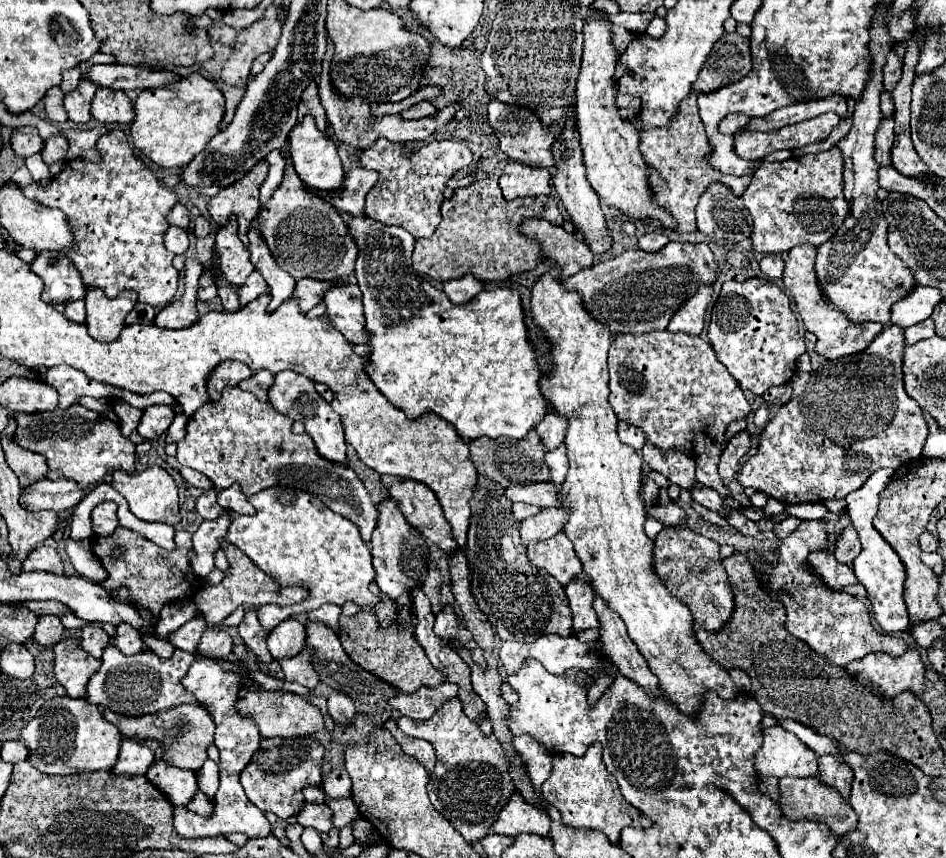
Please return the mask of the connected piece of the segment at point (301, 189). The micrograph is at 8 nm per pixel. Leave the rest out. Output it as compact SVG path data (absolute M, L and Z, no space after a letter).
M282 149L282 155L286 159L284 179L274 191L270 203L260 211L258 219L252 221L252 227L260 227L274 259L294 279L312 277L322 281L344 281L354 271L354 261L358 255L356 243L352 241L348 227L334 205L304 187L286 149Z

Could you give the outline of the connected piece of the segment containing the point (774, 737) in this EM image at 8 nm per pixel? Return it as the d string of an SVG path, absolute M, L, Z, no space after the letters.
M784 727L764 729L764 745L754 763L758 775L764 777L788 777L796 773L814 773L818 769L816 755L794 733Z

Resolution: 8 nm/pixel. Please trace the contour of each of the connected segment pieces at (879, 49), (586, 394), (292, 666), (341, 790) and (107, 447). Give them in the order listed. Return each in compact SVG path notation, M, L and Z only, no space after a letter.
M876 11L874 21L870 23L870 43L868 53L872 59L870 79L862 91L862 97L856 101L854 109L854 127L850 133L838 141L838 147L844 155L844 193L850 203L850 215L842 223L842 227L828 239L816 253L816 277L818 287L824 295L826 303L832 303L846 319L856 325L876 321L882 325L890 325L892 305L904 299L914 287L914 271L890 251L886 243L886 219L880 209L880 201L876 197L878 189L878 169L880 165L874 161L874 133L880 125L880 93L882 93L882 65L886 63L886 55L892 47L892 37L888 33L886 13Z
M550 267L548 273L540 275L532 287L532 315L538 327L542 327L544 335L552 343L552 363L554 369L540 381L542 393L552 403L554 411L568 417L568 433L566 433L566 447L568 447L568 461L570 471L566 481L562 483L560 495L564 507L572 513L564 527L564 533L574 543L574 551L582 561L584 575L590 577L590 583L598 595L606 601L606 605L616 611L628 627L630 639L638 645L640 653L646 657L648 667L658 677L662 691L678 705L684 713L696 713L700 707L700 699L704 691L716 691L722 699L732 699L738 693L736 683L732 677L718 667L704 651L698 647L692 631L692 615L686 605L674 599L664 583L654 575L652 569L652 549L654 543L644 533L646 511L638 497L642 485L642 457L632 449L620 443L616 435L616 415L608 403L608 349L612 343L612 333L604 327L598 319L594 319L582 301L578 291L570 291L564 287L560 279L560 269Z
M306 647L298 657L290 657L290 659L278 659L280 667L282 667L282 673L284 673L284 679L286 681L292 681L292 683L300 683L308 689L314 689L320 679L318 679L318 673L314 671L314 651L310 647Z
M330 771L330 773L324 773L324 783L322 783L322 789L328 797L336 799L336 797L352 797L350 793L350 777L346 771Z
M74 403L68 409L56 411L38 411L38 413L18 413L14 443L22 449L40 453L46 457L48 467L52 471L60 471L62 477L76 481L80 489L86 489L100 479L104 479L112 471L126 471L134 473L134 443L118 431L118 425L96 411L84 409L82 405Z

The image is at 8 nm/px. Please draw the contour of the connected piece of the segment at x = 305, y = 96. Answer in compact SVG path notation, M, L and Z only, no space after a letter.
M312 81L304 93L302 93L302 99L300 99L300 105L298 105L298 123L302 121L304 115L314 115L316 119L316 125L320 131L326 129L328 125L328 119L326 119L326 113L324 113L324 107L320 105L320 95L318 95L318 85Z

